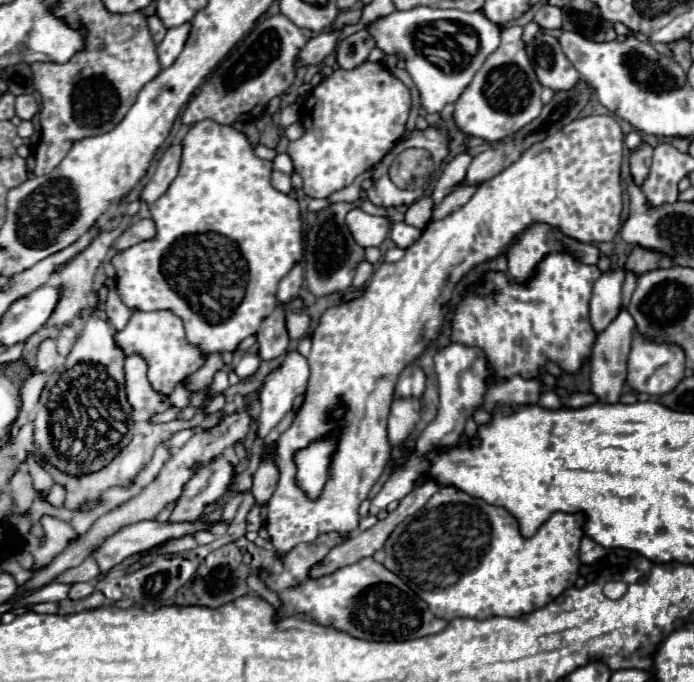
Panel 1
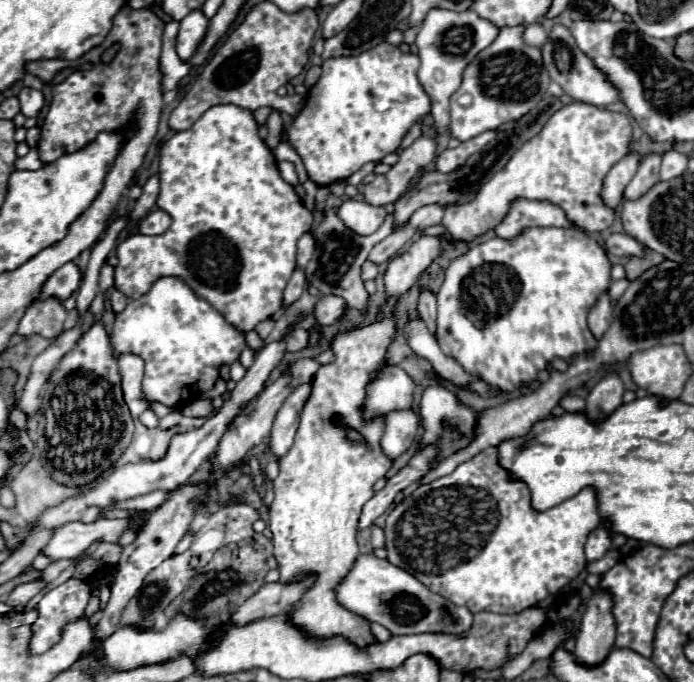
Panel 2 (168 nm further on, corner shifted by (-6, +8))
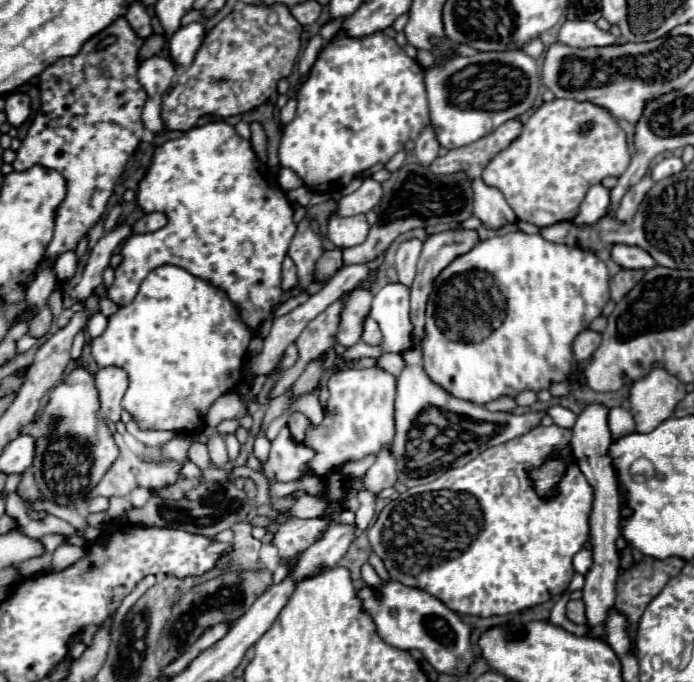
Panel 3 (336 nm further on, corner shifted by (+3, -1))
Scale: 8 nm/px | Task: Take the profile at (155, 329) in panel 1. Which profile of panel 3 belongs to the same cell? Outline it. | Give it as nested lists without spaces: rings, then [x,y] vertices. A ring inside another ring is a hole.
[[[162,265],[148,273],[130,305],[120,307],[112,317],[108,317],[106,331],[92,339],[90,347],[98,367],[112,365],[128,373],[130,385],[122,397],[122,409],[132,415],[132,421],[140,429],[180,431],[192,435],[206,425],[204,417],[212,403],[242,383],[242,365],[246,361],[252,335],[254,329],[240,319],[238,307],[222,289],[190,275],[182,267]]]

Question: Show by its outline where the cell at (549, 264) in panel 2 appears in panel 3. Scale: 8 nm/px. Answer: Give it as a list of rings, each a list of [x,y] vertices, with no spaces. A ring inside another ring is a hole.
[[[512,231],[512,233],[482,241],[466,255],[460,255],[458,259],[454,259],[434,281],[434,289],[426,303],[426,335],[422,341],[424,343],[424,369],[426,369],[428,377],[436,385],[442,385],[442,389],[446,389],[452,397],[466,399],[466,401],[472,401],[478,405],[490,403],[502,395],[516,397],[520,391],[526,391],[526,389],[540,391],[540,389],[548,389],[554,381],[566,381],[572,373],[572,343],[574,343],[576,335],[586,331],[588,325],[602,313],[602,307],[610,299],[608,281],[610,281],[610,277],[608,277],[606,265],[592,251],[580,249],[580,247],[570,247],[570,245],[550,243],[540,233],[526,235],[522,231]]]

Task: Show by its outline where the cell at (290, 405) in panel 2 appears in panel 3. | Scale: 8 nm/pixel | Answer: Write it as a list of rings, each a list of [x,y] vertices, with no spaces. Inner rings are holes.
[[[322,359],[310,361],[310,365],[304,369],[304,373],[302,373],[302,375],[298,377],[298,381],[294,383],[292,393],[294,393],[294,395],[302,395],[302,393],[306,393],[306,391],[312,391],[312,389],[318,385],[320,377],[322,377],[322,369],[324,369]]]

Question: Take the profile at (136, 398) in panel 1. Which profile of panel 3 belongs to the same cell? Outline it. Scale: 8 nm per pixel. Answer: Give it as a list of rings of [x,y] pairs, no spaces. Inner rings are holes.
[[[104,367],[94,377],[98,397],[100,397],[100,409],[106,415],[108,421],[120,421],[120,401],[128,389],[128,377],[118,367]]]

